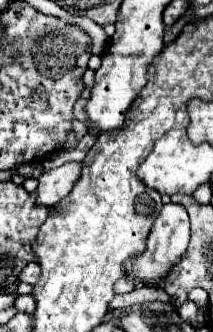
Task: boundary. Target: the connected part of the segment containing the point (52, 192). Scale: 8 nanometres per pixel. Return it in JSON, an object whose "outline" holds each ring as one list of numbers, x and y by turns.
{"outline":[[65,163,57,169,43,171,37,187,37,203,47,207,59,203,65,195,69,195,71,187,77,183,79,177,81,177,81,163]]}

